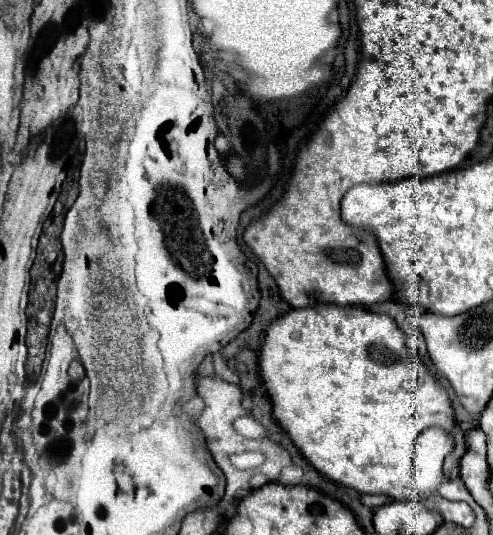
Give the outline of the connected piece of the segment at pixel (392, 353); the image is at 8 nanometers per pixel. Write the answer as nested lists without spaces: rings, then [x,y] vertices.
[[[319,304],[291,310],[275,320],[267,330],[259,354],[261,376],[273,402],[275,420],[287,430],[295,446],[317,472],[361,494],[387,494],[393,500],[421,500],[413,488],[415,436],[435,422],[443,428],[451,428],[457,442],[449,460],[443,460],[445,478],[459,476],[459,462],[467,452],[465,432],[457,428],[455,412],[445,388],[429,374],[418,355],[411,354],[407,344],[409,338],[387,314],[367,312],[357,306]]]

